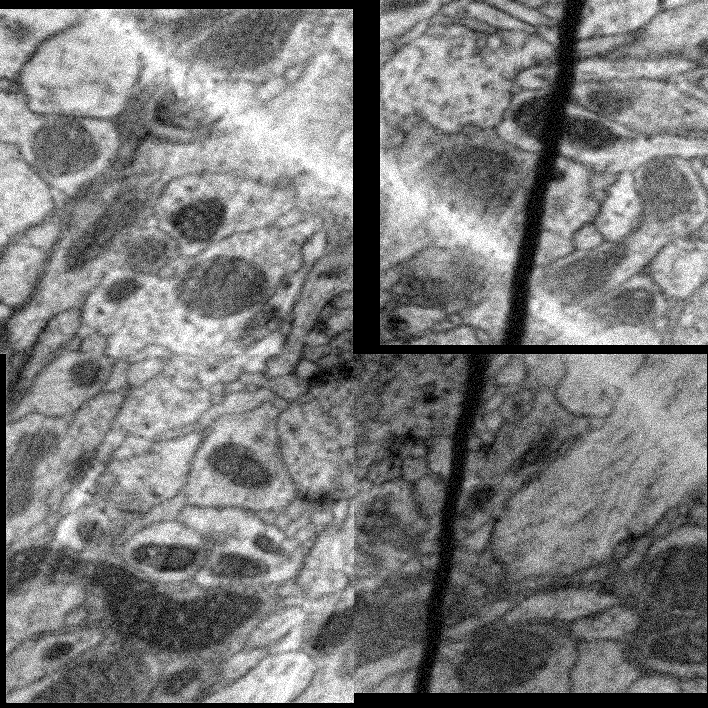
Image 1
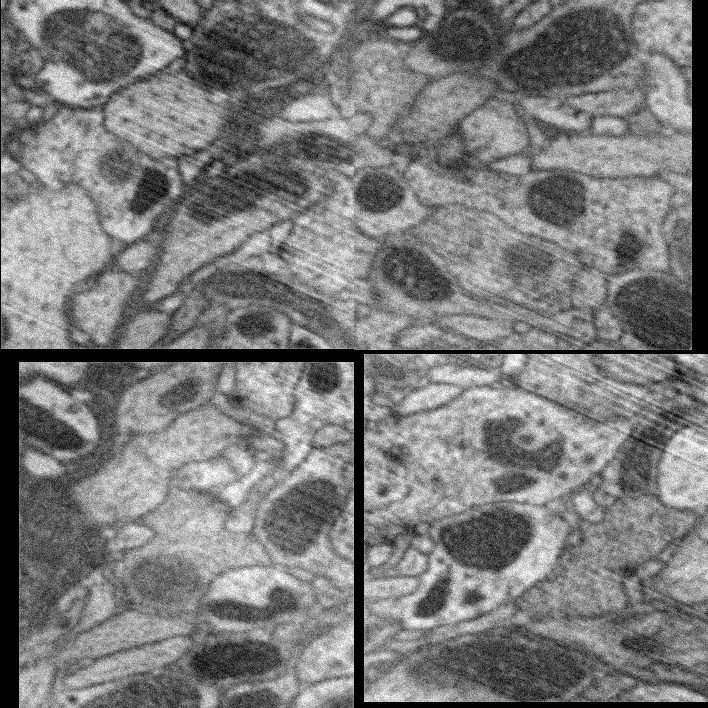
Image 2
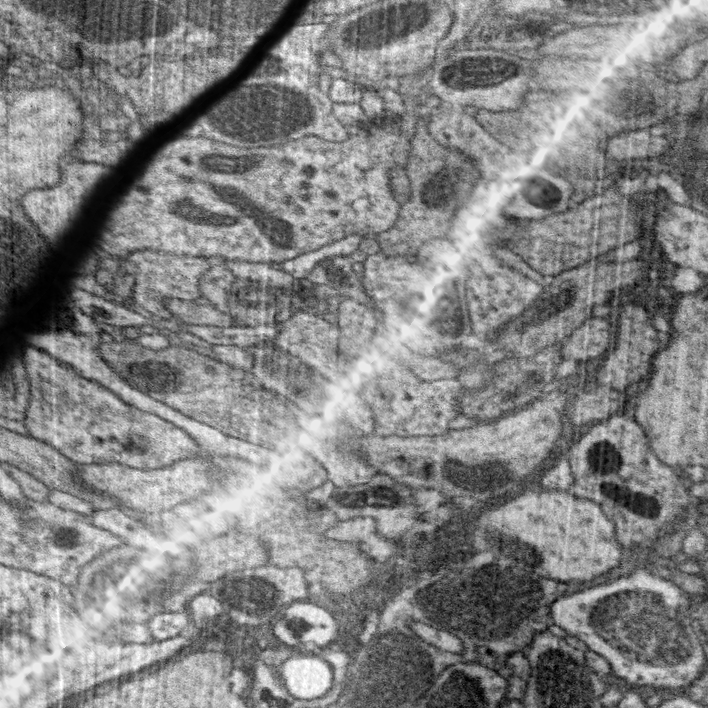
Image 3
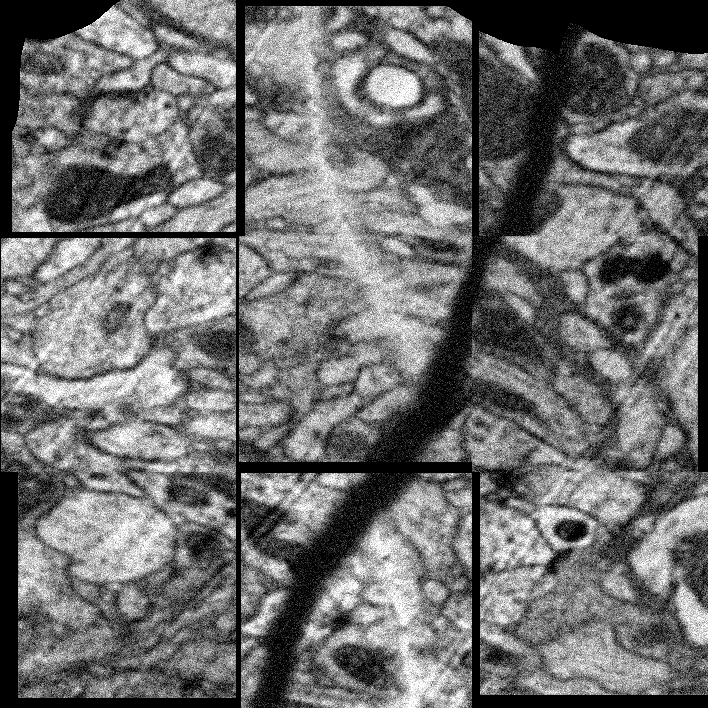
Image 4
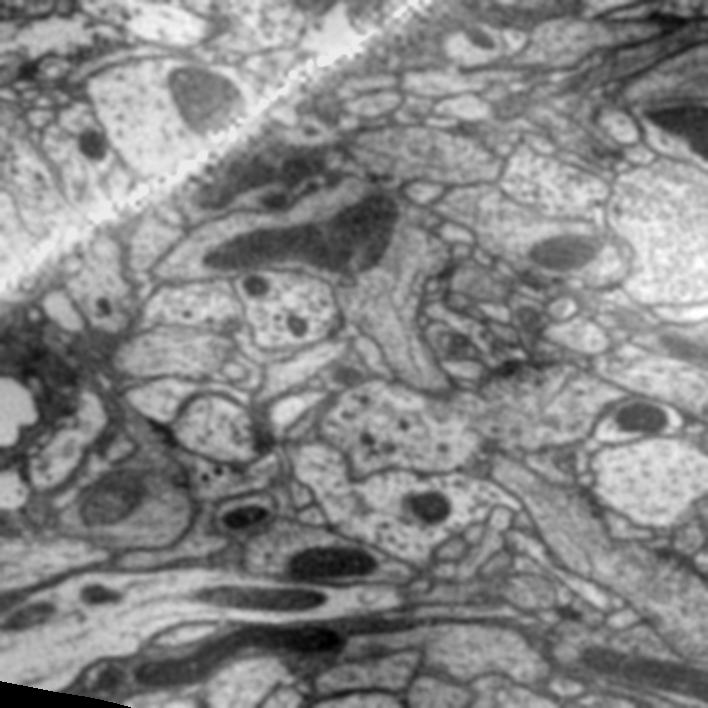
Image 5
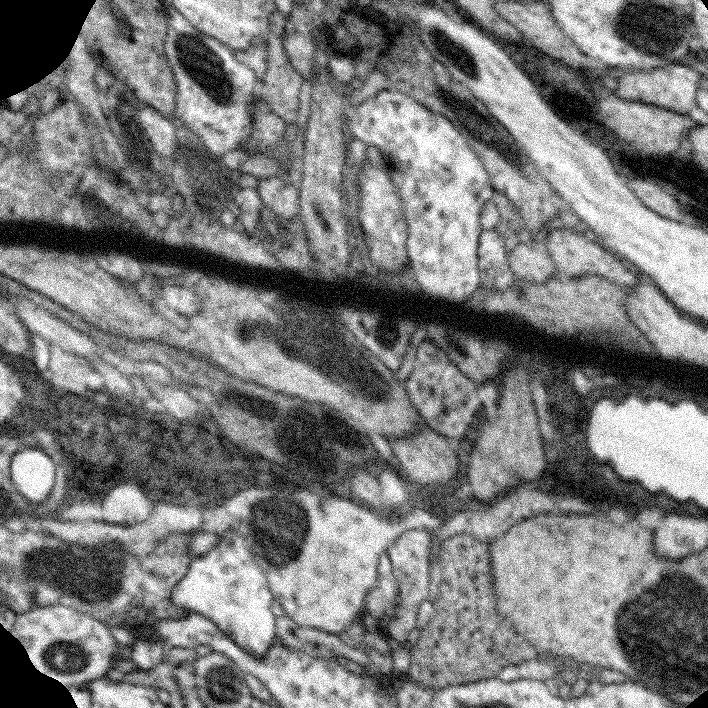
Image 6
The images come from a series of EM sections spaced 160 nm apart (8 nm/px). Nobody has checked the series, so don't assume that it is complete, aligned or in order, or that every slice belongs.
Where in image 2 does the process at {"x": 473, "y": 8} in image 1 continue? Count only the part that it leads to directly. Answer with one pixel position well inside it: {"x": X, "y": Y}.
{"x": 552, "y": 111}

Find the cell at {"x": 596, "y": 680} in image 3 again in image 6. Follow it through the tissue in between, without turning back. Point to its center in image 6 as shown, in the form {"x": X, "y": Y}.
{"x": 220, "y": 681}

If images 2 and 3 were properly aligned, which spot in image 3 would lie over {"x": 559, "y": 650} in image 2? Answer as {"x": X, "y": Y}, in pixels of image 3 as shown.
{"x": 245, "y": 21}

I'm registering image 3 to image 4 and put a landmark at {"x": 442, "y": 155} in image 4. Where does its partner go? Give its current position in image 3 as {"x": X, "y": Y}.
{"x": 338, "y": 605}

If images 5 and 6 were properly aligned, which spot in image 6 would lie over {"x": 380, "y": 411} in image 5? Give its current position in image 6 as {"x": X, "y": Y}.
{"x": 379, "y": 255}

